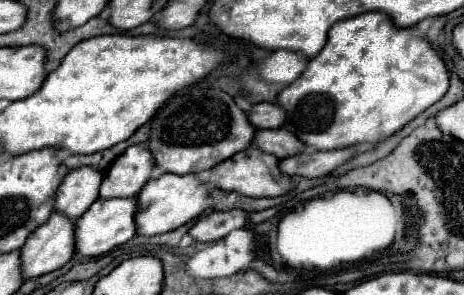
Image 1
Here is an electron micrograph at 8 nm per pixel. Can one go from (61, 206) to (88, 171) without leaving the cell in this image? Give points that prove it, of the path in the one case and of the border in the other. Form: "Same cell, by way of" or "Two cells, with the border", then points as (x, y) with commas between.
Same cell, by way of (65, 201), (81, 191)

